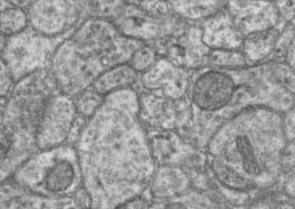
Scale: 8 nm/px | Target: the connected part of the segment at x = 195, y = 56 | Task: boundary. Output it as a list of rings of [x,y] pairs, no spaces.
[[[188,23],[185,33],[179,37],[163,37],[169,38],[169,48],[167,57],[177,65],[194,71],[206,63],[206,59],[211,52],[211,48],[203,41],[203,30],[198,23]]]

